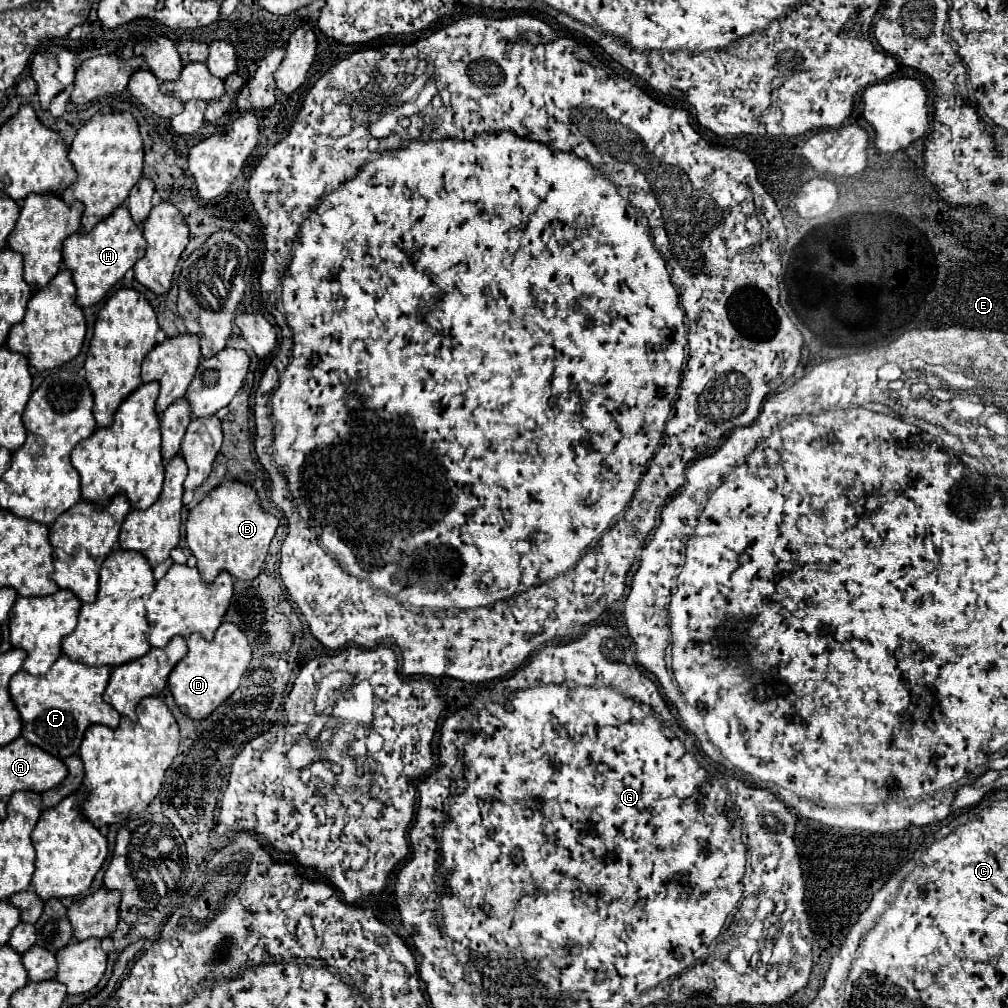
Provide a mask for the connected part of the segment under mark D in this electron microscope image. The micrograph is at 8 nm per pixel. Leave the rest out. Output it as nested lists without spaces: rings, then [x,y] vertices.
[[[224,621],[218,629],[212,641],[206,641],[202,635],[192,633],[188,637],[188,655],[172,669],[168,677],[168,687],[180,707],[182,713],[188,713],[190,717],[204,719],[212,709],[216,709],[222,701],[226,701],[228,695],[232,695],[240,683],[240,673],[246,671],[246,667],[252,661],[252,647],[244,635],[244,631],[230,621]]]

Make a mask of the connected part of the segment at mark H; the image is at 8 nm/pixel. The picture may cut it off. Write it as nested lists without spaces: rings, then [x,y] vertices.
[[[126,205],[116,207],[116,211],[104,217],[90,233],[78,231],[64,239],[64,265],[72,271],[72,281],[76,285],[80,307],[90,307],[98,303],[108,289],[124,277],[124,273],[140,259],[146,251],[146,239],[138,223],[134,223]]]

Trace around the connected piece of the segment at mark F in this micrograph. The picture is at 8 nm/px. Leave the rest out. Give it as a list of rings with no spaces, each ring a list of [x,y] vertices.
[[[60,655],[52,669],[42,677],[18,671],[10,679],[10,697],[22,717],[22,737],[54,757],[64,759],[78,751],[82,735],[90,725],[102,723],[114,729],[120,721],[120,713],[102,699],[110,673],[110,667],[88,667],[68,661],[66,655]]]

